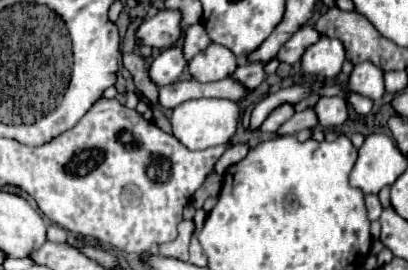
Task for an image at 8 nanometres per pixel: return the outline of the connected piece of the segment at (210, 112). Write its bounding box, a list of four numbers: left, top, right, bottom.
[172,99,238,149]

